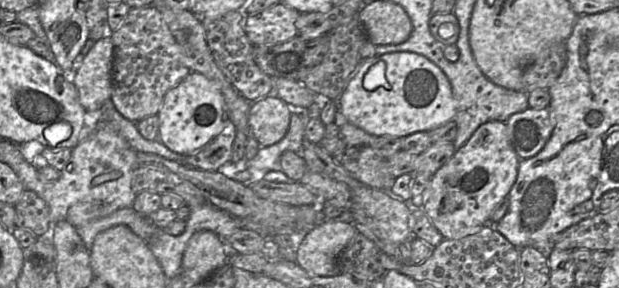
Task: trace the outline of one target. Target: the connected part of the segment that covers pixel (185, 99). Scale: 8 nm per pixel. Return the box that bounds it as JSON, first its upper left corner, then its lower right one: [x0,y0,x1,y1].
[158,72,224,155]

